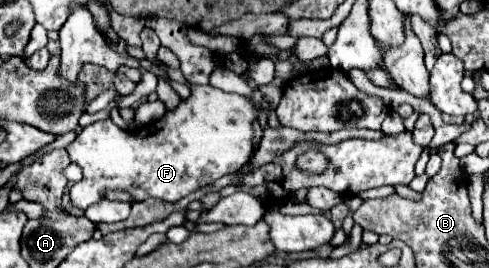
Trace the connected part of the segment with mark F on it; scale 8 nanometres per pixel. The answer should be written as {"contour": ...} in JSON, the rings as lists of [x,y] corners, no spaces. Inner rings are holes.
{"contour":[[[188,84],[192,90],[192,96],[178,104],[176,110],[170,110],[164,114],[162,120],[156,120],[152,124],[146,124],[138,130],[122,130],[118,128],[110,118],[94,122],[86,126],[76,140],[66,148],[70,154],[70,160],[78,164],[84,172],[84,180],[74,184],[70,188],[70,200],[74,208],[86,210],[88,206],[96,204],[104,198],[104,190],[128,190],[136,202],[142,202],[146,198],[158,198],[166,202],[176,202],[190,192],[208,186],[216,182],[218,178],[238,172],[252,156],[252,122],[258,118],[258,112],[250,98],[240,94],[228,94],[222,90],[206,86],[194,86]]]}

